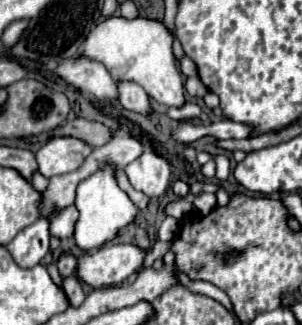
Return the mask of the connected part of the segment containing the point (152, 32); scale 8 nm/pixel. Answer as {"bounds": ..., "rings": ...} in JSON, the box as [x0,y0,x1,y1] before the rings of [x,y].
{"bounds":[80,17,184,107],"rings":[[[106,17],[100,21],[84,41],[84,49],[80,57],[102,63],[114,81],[134,81],[146,89],[146,93],[168,107],[176,107],[184,103],[184,85],[182,75],[174,59],[172,51],[174,35],[160,19],[142,17],[126,19],[126,17]]]}

